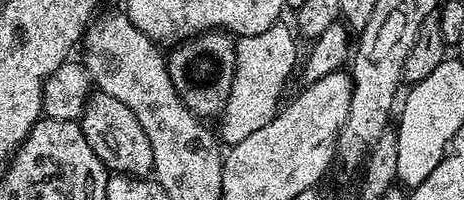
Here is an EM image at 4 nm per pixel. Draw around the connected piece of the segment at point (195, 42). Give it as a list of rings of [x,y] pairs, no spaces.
[[[208,31],[196,33],[193,37],[180,40],[174,46],[172,53],[166,54],[167,70],[169,79],[173,79],[173,87],[177,95],[189,107],[189,111],[200,119],[208,119],[214,113],[221,114],[227,109],[227,100],[230,95],[230,88],[233,87],[234,65],[235,65],[236,38],[226,31]]]

